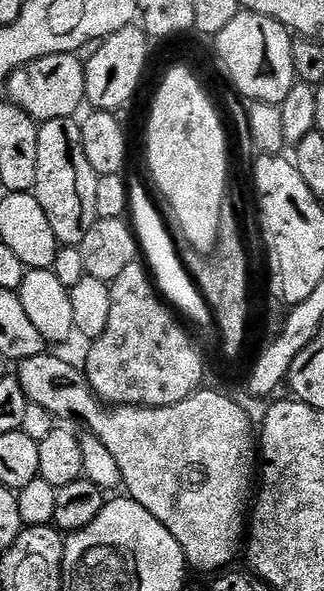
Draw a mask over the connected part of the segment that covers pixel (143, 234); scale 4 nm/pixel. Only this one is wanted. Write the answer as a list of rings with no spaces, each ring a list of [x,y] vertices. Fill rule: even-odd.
[[[144,192],[131,193],[130,224],[135,231],[139,251],[146,261],[146,267],[151,272],[156,287],[160,289],[161,296],[193,329],[201,328],[202,331],[211,333],[214,328],[212,310],[208,307],[204,295],[200,293],[200,287],[192,279],[191,271],[180,261],[180,252],[176,249],[159,210],[152,205],[151,198]]]

